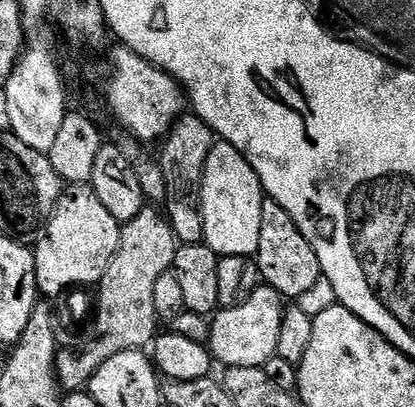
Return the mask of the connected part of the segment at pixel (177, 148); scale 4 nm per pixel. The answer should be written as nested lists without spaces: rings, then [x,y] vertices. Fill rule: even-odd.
[[[183,113],[174,122],[164,142],[161,144],[162,155],[160,162],[162,172],[166,178],[166,201],[164,214],[170,220],[170,228],[174,238],[182,245],[196,245],[203,242],[204,221],[201,219],[201,205],[199,203],[199,191],[202,188],[202,175],[205,173],[205,161],[209,151],[216,142],[214,130],[193,113]]]

